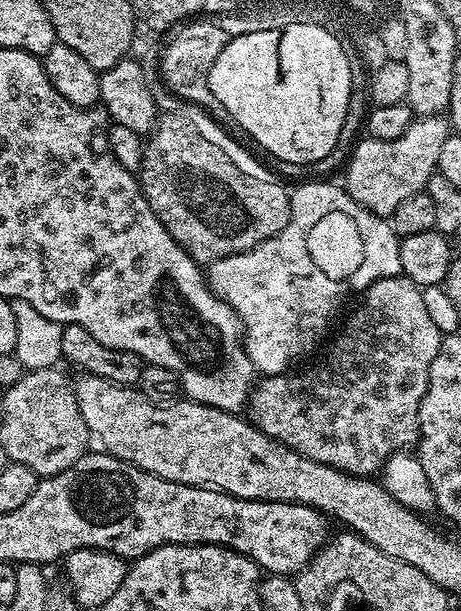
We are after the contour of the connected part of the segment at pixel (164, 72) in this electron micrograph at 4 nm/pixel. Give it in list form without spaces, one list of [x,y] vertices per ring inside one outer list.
[[[210,20],[189,21],[187,24],[181,25],[167,39],[167,42],[169,40],[168,47],[165,45],[162,50],[160,72],[163,82],[172,93],[199,106],[214,121],[220,123],[237,142],[244,144],[249,141],[247,129],[242,124],[238,124],[238,120],[234,120],[234,116],[230,116],[230,112],[226,112],[226,108],[218,100],[218,96],[214,96],[214,92],[210,92],[210,80],[208,79],[210,68],[214,68],[214,60],[218,60],[222,48],[226,48],[228,39],[229,36],[226,32],[221,28],[216,28]]]

